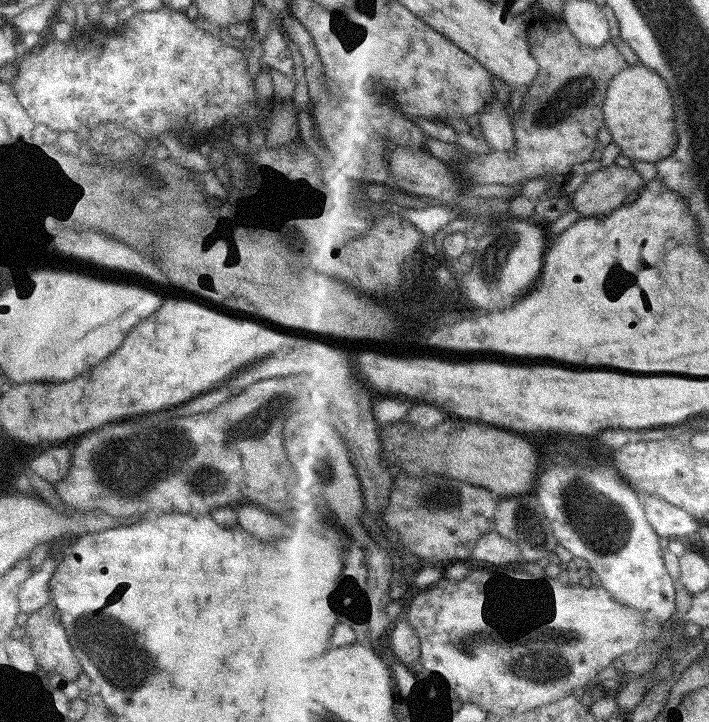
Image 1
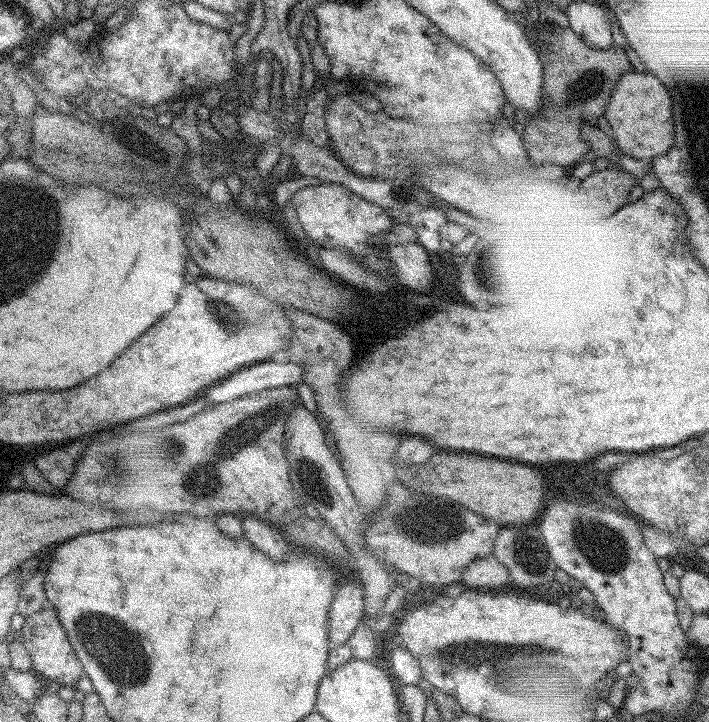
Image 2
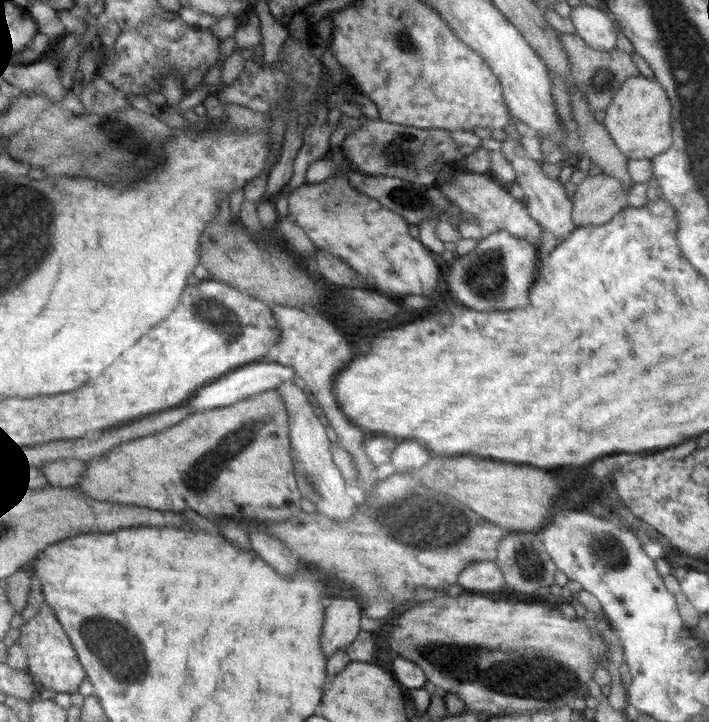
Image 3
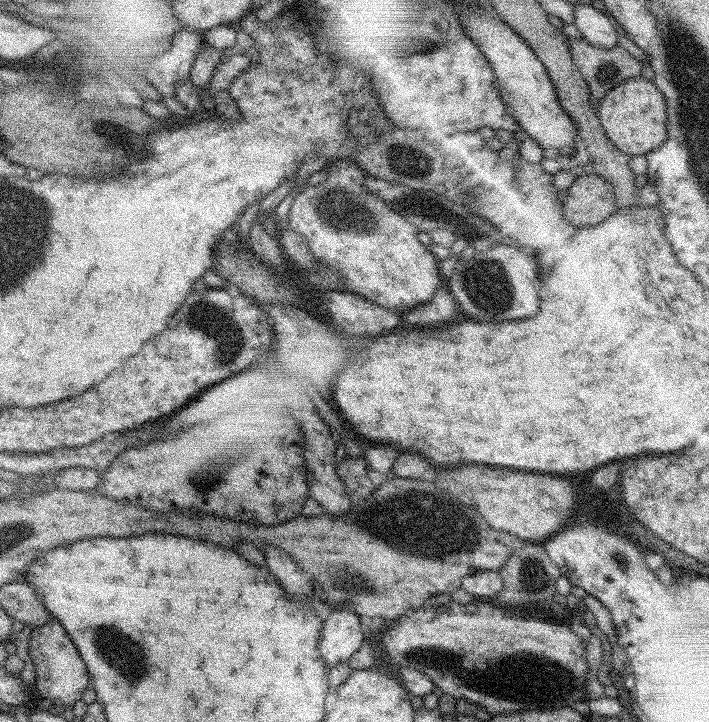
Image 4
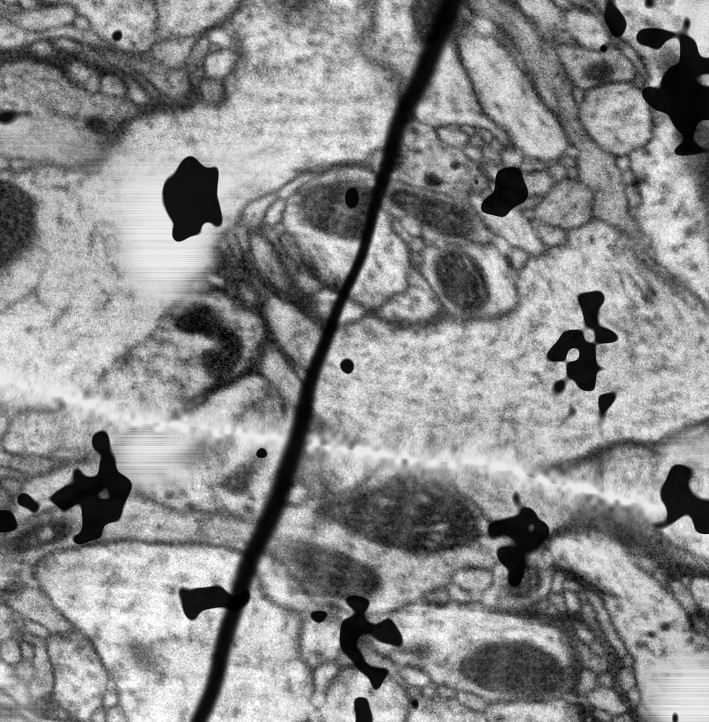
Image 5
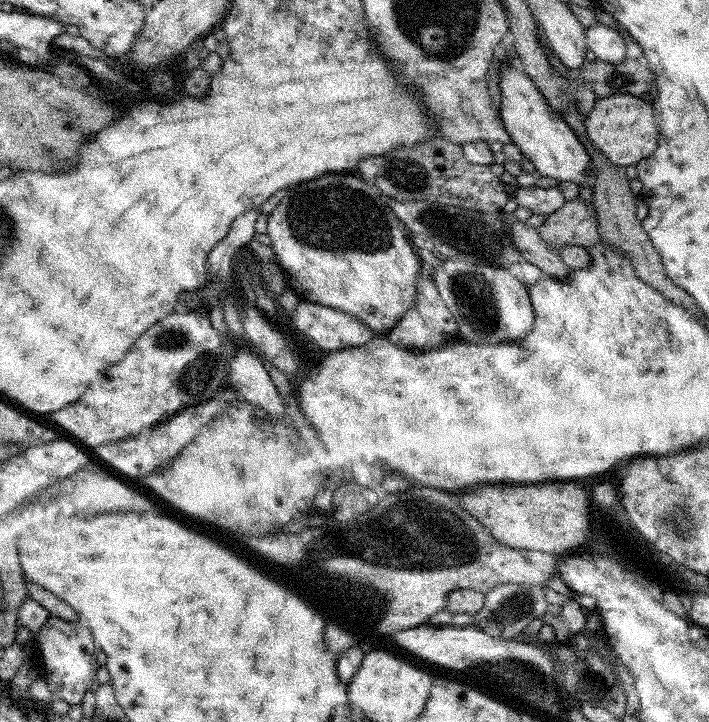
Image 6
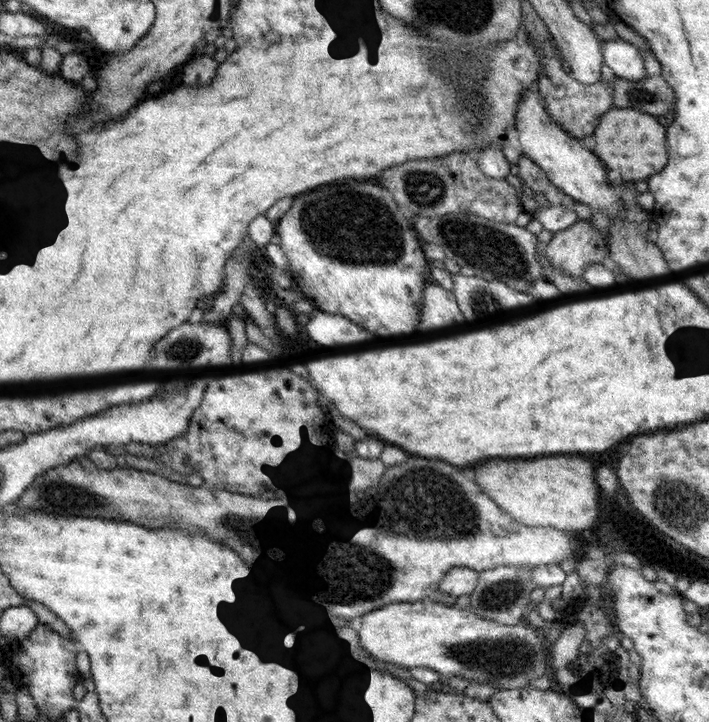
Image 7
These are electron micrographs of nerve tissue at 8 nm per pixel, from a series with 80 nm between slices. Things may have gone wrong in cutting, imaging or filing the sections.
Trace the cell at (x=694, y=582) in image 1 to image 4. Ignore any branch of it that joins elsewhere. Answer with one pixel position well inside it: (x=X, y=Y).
(x=708, y=598)

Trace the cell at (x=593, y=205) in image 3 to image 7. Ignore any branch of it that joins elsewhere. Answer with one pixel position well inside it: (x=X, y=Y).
(x=572, y=250)

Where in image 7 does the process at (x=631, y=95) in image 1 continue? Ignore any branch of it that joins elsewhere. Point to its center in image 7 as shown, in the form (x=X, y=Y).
(x=626, y=141)

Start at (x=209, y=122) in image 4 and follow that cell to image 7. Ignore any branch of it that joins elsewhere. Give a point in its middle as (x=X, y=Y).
(x=86, y=266)

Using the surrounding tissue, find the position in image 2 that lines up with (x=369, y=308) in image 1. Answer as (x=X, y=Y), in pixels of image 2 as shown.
(x=372, y=298)

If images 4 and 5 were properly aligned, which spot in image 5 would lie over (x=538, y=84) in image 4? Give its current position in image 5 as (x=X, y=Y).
(x=514, y=80)

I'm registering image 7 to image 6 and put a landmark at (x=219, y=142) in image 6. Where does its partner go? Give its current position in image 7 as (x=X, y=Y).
(x=231, y=142)

